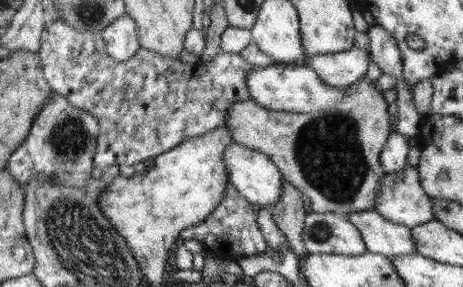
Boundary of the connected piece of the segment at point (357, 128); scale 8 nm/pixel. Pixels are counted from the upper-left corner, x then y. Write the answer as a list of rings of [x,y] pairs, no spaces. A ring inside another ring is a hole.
[[[365,78],[345,87],[345,98],[341,98],[329,110],[317,110],[309,114],[269,110],[259,106],[251,98],[245,102],[233,102],[225,125],[229,127],[235,144],[269,156],[284,176],[284,180],[310,198],[313,212],[337,212],[347,215],[349,212],[373,210],[377,204],[381,178],[386,174],[381,167],[379,154],[392,134],[388,112],[389,107],[383,98],[383,92],[379,92],[375,84]]]

